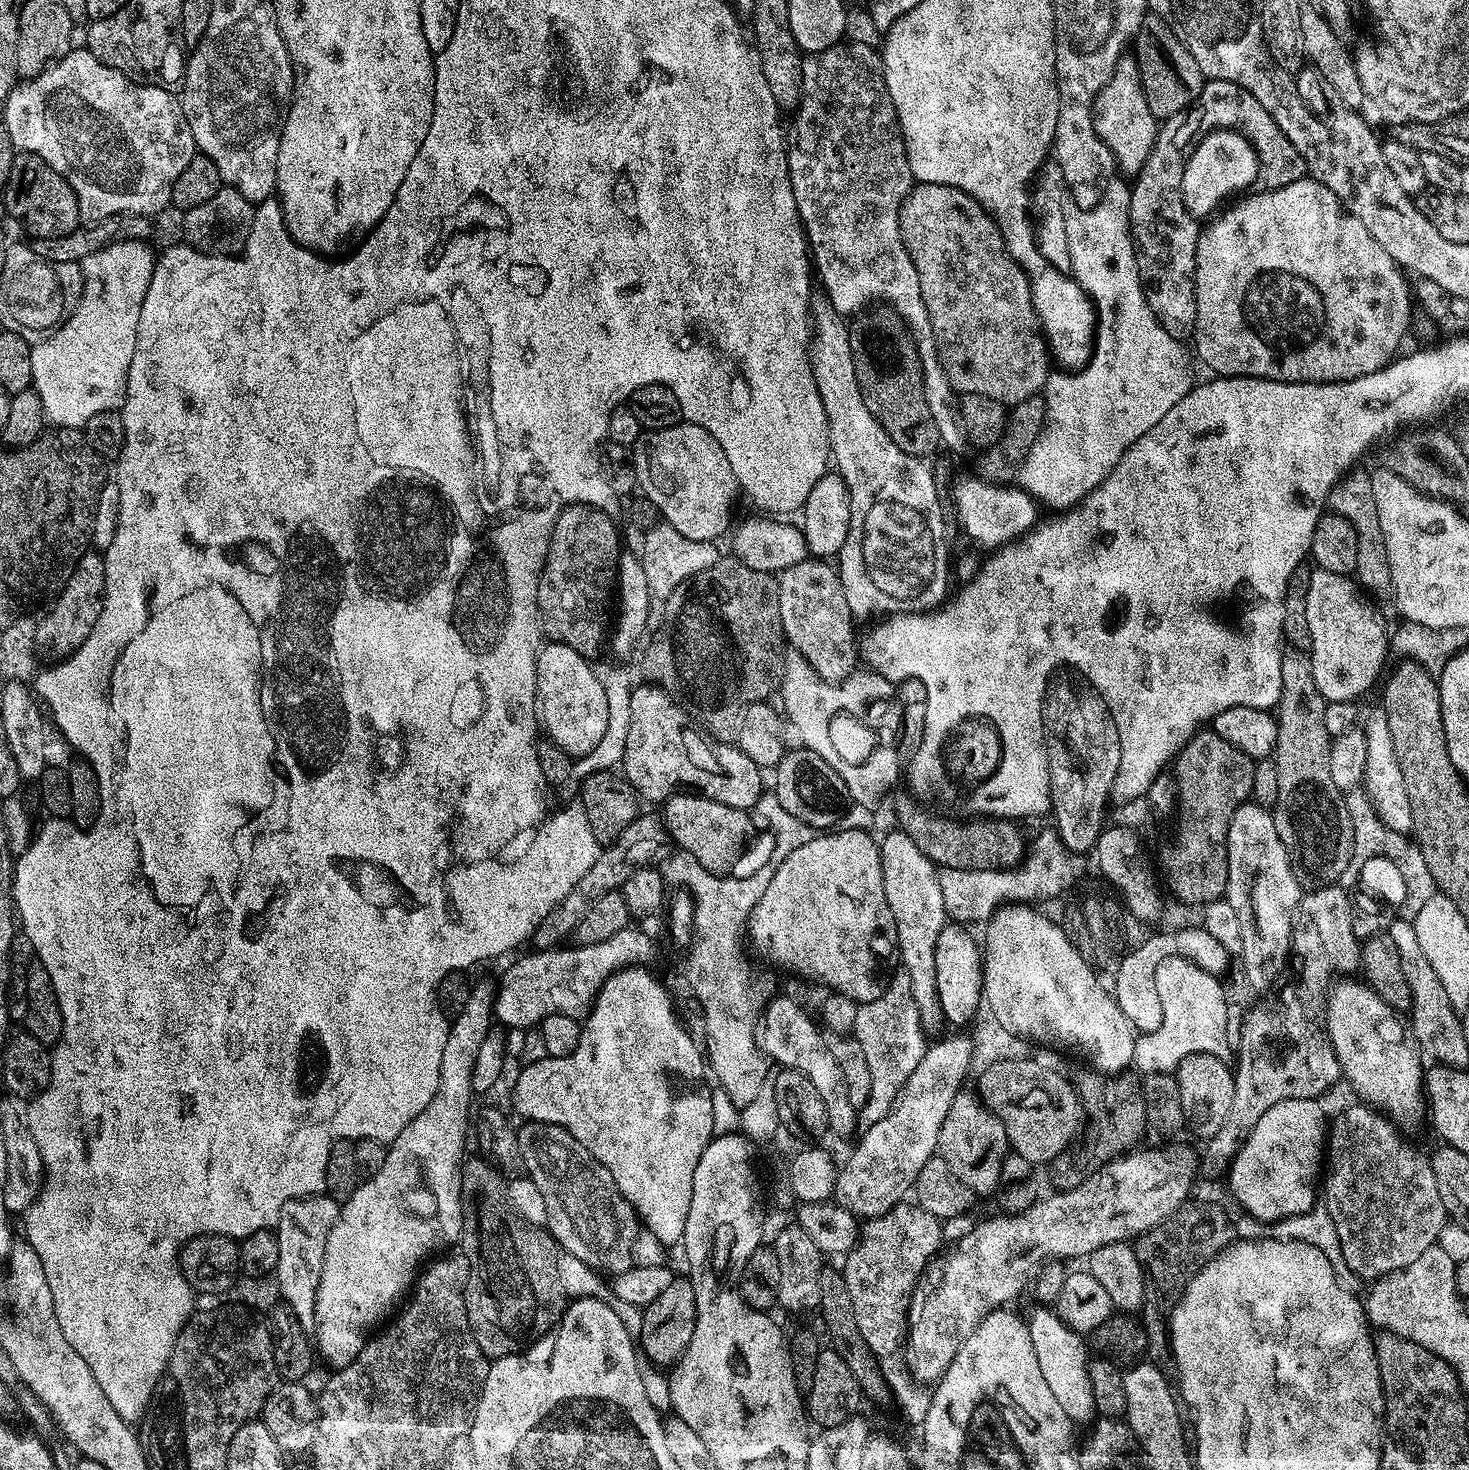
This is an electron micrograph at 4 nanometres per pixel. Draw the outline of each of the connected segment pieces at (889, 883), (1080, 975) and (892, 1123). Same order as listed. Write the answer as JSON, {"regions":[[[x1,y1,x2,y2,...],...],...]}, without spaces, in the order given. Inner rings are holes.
{"regions":[[[907,831,888,832,884,841,879,841,882,878,886,886,886,902,896,927,896,950,898,964,903,975,908,977,908,991,911,1003,916,1003,920,1020,932,1024,941,1019,940,1003,936,993,936,971,934,970,934,946,938,934,946,923,946,913,935,875,930,870,932,860,915,844]],[[1008,902,988,920,982,939,983,999,990,1016,1010,1034,1025,1041,1045,1040,1048,1044,1073,1044,1092,1059,1097,1073,1120,1074,1136,1054,1137,1033,1116,1004,1115,995,1100,985,1089,961,1070,944,1055,919,1035,912,1028,902]],[[952,1036,950,1038,946,1038,934,1046,930,1047,924,1054,924,1056,919,1060,918,1064,916,1063,911,1067,909,1071,907,1082,904,1083,903,1087,900,1090,900,1095,897,1097,895,1104,892,1105,891,1110,886,1113,878,1122,869,1125,866,1128,866,1132,863,1134,862,1138,859,1140,858,1144,855,1146,852,1154,849,1156,848,1160,845,1162,844,1166,841,1165,841,1168,837,1171,837,1177,835,1180,835,1193,844,1196,844,1201,849,1209,858,1213,859,1215,866,1214,874,1214,877,1212,885,1212,888,1211,895,1203,901,1203,907,1196,905,1196,906,1192,911,1191,913,1184,915,1183,915,1179,919,1176,921,1172,922,1166,925,1165,925,1162,929,1160,932,1155,935,1155,937,1151,937,1138,940,1133,940,1128,942,1126,942,1122,945,1120,946,1113,954,1106,956,1101,956,1093,961,1091,962,1085,961,1082,966,1074,966,1072,970,1070,971,1067,971,1059,973,1056,973,1041,968,1037,964,1036]]]}

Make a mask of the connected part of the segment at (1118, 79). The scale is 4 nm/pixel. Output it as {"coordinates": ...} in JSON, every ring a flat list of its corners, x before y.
{"coordinates":[[1122,58,1116,63,1116,69,1112,71,1112,77,1105,82,1096,94,1096,102,1092,106,1092,121,1096,132,1102,138,1102,142,1112,152,1113,161,1130,178,1141,172,1148,156,1155,146,1158,131,1158,117,1148,105,1148,96,1144,92,1144,85,1140,79,1140,66,1135,59]]}

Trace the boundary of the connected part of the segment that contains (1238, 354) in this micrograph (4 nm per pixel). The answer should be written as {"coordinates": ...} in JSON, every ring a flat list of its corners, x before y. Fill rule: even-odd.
{"coordinates":[[1303,178,1272,191,1259,191,1253,196,1241,195,1237,204,1229,203,1219,213,1221,216,1209,228,1205,227,1197,238,1195,355,1202,362,1214,366,1217,377,1261,376,1264,380,1281,380,1291,384,1340,384,1344,380,1374,374,1378,369,1387,366,1401,351,1400,343,1403,342,1404,335,1410,332,1410,325,1414,320,1414,296,1412,292,1408,293,1408,284,1404,281,1405,273,1401,265,1397,264,1394,258,1390,258,1390,254,1386,254,1382,246,1378,246,1370,230,1366,230,1366,226,1362,226,1358,218,1351,216,1339,198,1317,180]]}

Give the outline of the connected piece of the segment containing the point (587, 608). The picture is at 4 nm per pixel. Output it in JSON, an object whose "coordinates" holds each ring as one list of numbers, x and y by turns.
{"coordinates":[[572,504,569,508,563,508,558,514,558,518,554,522,554,530,552,537,548,543,548,553,544,559,544,568,540,571,540,581,538,582,538,598,536,605,540,611,540,626,543,635,549,641,557,644,565,644,570,646,570,650,576,650,578,654,587,658,594,658,600,652,600,647,605,647,606,641,610,636,610,626,608,630,608,615,614,612,614,593,618,588,618,573,620,571,620,558,622,549,620,549,620,532,616,529,616,524,612,521,613,517,609,513,604,512,601,508,591,508,588,504]]}

